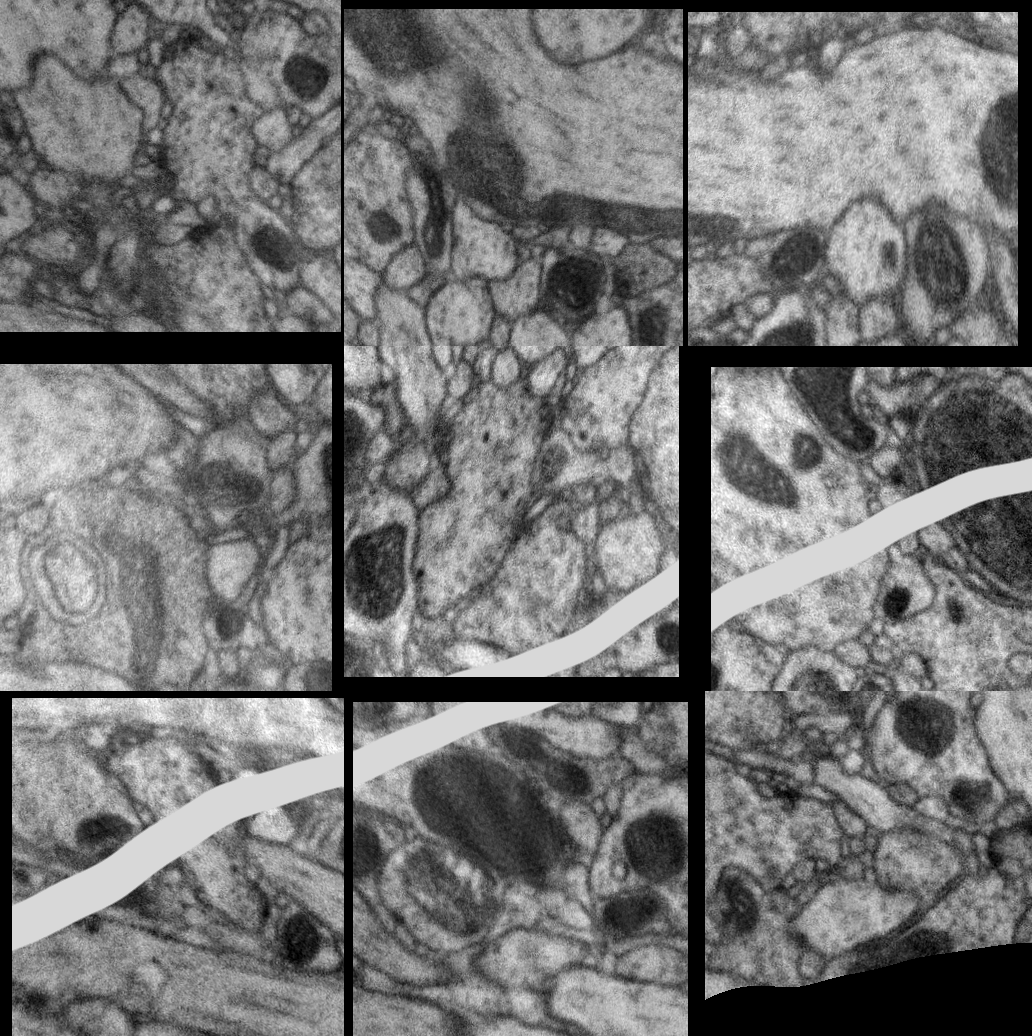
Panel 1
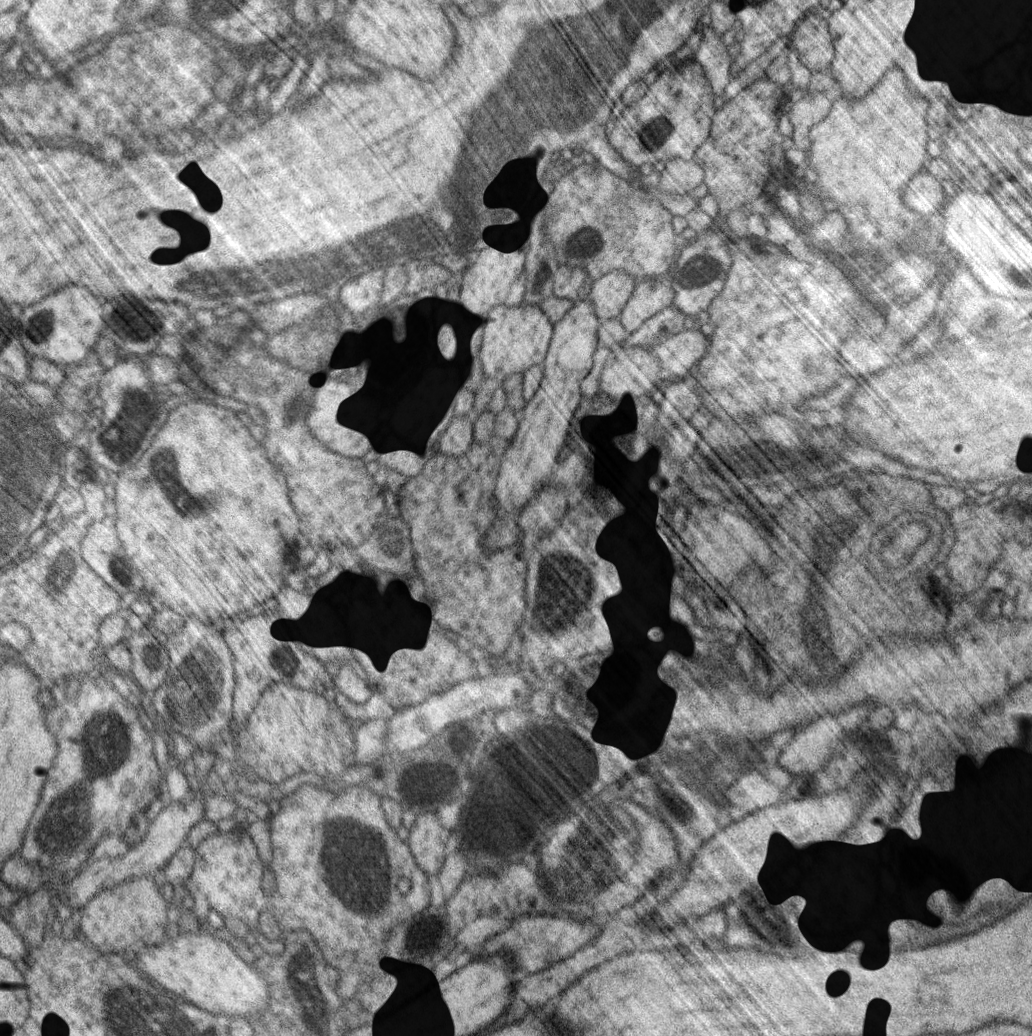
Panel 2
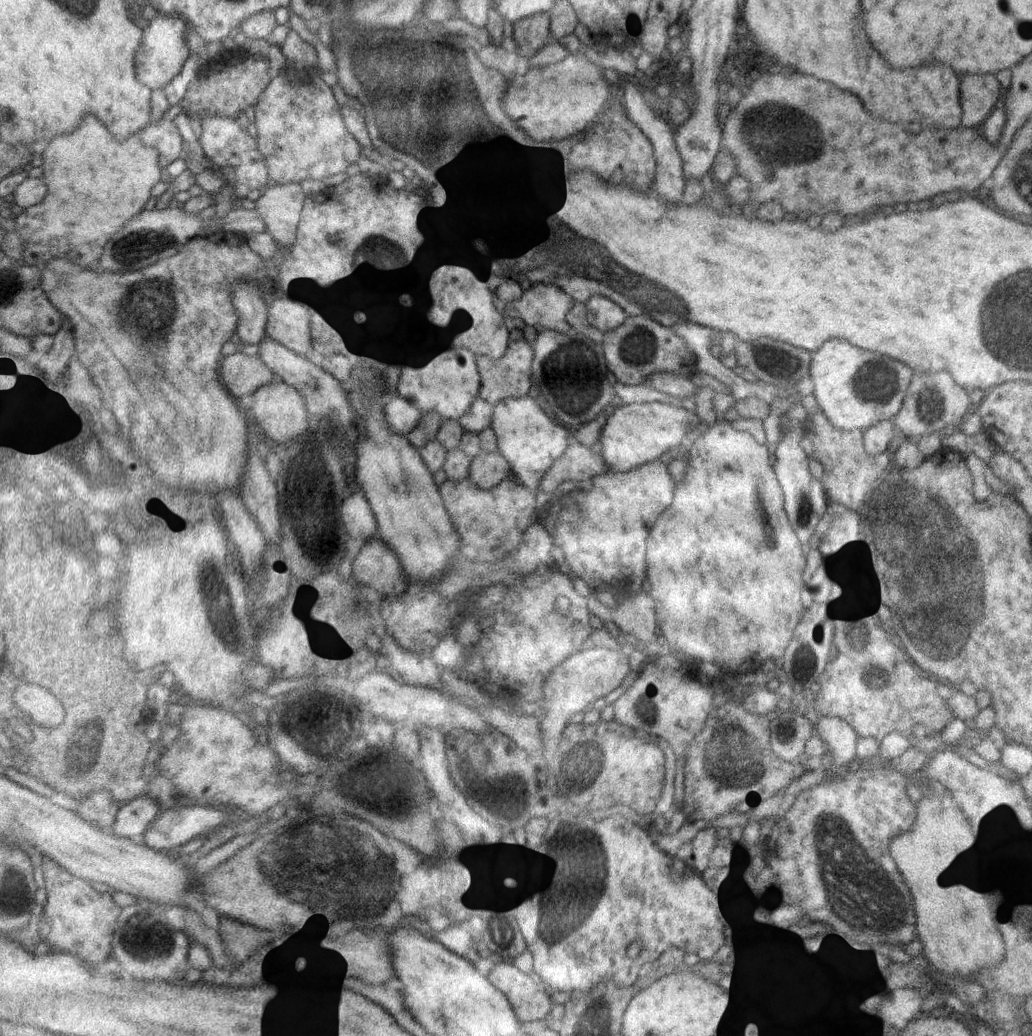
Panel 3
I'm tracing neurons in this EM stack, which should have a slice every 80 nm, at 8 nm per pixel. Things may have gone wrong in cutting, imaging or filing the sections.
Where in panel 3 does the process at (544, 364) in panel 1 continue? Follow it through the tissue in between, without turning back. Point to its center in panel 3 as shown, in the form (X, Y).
(579, 463)

